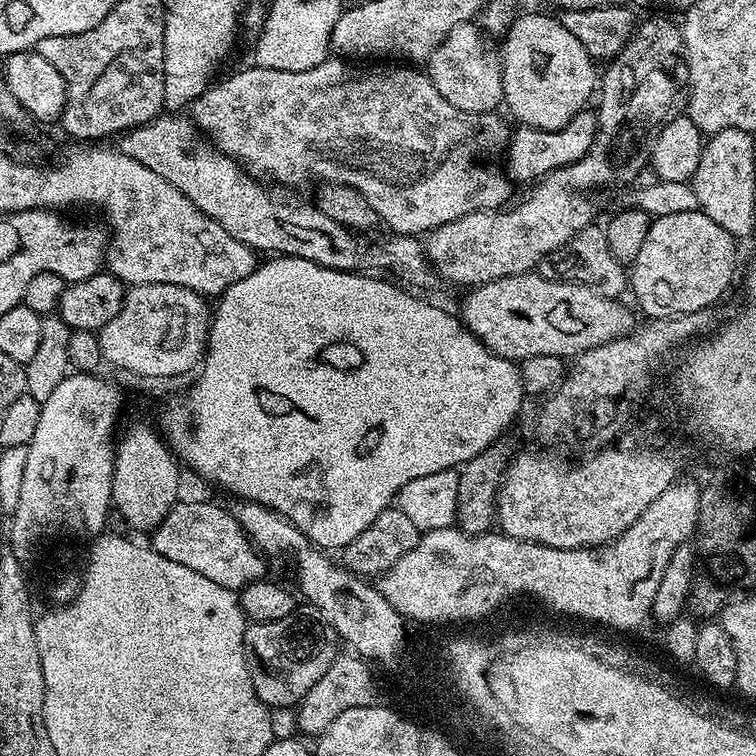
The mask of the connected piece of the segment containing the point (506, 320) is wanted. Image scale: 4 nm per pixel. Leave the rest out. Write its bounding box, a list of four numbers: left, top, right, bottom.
[458,270,634,362]

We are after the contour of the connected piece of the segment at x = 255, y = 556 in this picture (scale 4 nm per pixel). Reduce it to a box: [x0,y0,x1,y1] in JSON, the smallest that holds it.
[150,499,265,590]

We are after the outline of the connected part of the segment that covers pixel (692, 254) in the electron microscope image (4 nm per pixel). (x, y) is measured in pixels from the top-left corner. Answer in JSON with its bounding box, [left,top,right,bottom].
[630,211,737,318]

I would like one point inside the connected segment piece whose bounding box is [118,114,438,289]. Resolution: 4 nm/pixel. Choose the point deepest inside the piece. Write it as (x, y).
(266, 221)

